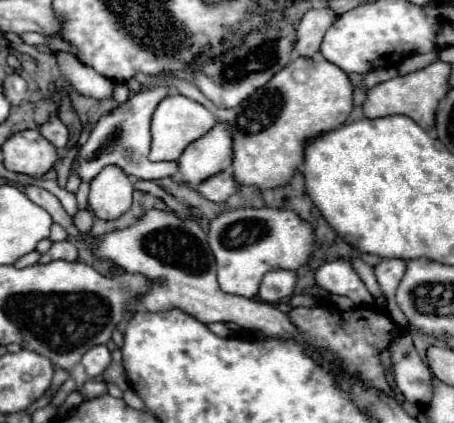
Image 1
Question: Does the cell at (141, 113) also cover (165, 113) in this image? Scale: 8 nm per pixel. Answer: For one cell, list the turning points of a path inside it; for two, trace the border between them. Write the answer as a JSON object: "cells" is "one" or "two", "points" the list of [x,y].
{"cells":"two","points":[[174,92],[165,97],[152,114],[152,119],[150,120],[152,140],[150,142],[148,158],[152,162],[176,162]]}

